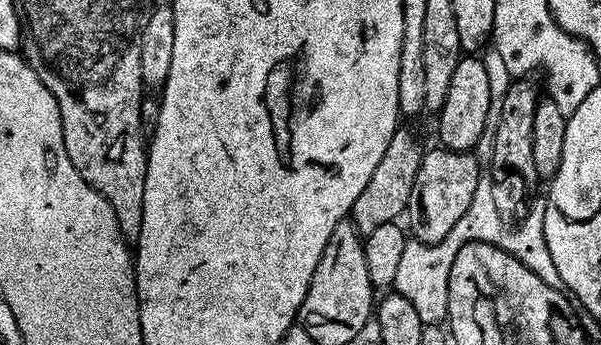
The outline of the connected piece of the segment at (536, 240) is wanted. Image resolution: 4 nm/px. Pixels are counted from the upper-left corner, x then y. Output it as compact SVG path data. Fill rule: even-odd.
M481 177L477 181L473 201L469 201L469 209L465 209L457 225L453 225L453 229L449 229L449 233L441 241L436 243L408 241L397 269L394 290L404 295L409 305L413 305L413 309L417 309L425 325L442 324L446 320L449 305L449 269L453 269L453 260L467 243L491 243L494 247L499 247L517 257L517 261L521 261L529 269L533 269L533 273L537 273L537 277L541 277L545 285L562 288L561 273L557 273L557 265L553 265L553 257L549 257L549 245L545 245L544 221L545 202L535 201L521 222L507 224L501 213L497 213L490 178Z

